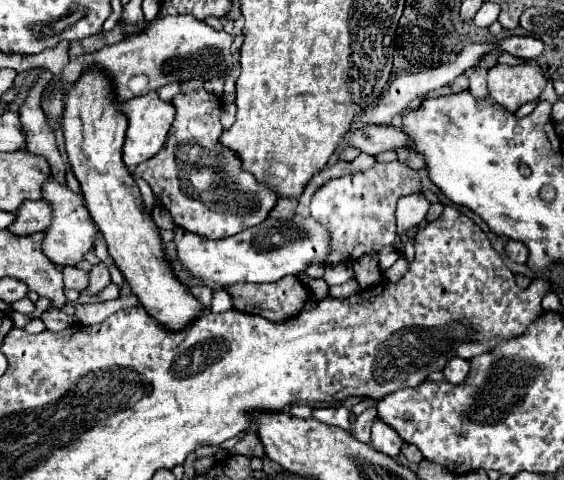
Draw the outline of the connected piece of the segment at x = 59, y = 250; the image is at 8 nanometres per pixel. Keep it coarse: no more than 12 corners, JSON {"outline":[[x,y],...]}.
{"outline":[[44,185],[54,215],[44,253],[60,267],[78,265],[96,227],[80,195]]}

